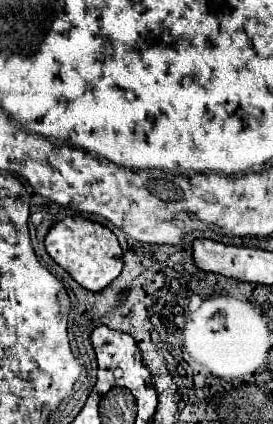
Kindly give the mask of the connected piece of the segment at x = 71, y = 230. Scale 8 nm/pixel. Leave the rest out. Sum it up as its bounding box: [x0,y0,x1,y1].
[45,217,123,291]

